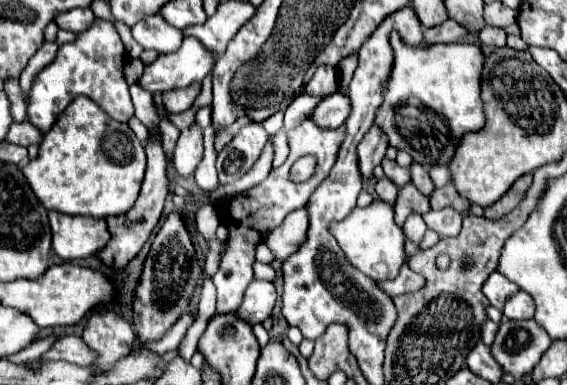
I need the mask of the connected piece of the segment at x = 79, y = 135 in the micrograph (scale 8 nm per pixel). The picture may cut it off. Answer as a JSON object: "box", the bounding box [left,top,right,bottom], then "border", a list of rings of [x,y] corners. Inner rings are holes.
{"box":[22,97,144,219],"border":[[[78,97],[66,107],[54,127],[44,135],[38,157],[22,169],[34,195],[46,209],[92,219],[130,211],[138,197],[144,171],[144,145],[132,129],[126,123],[110,119],[106,111],[86,97]]]}

